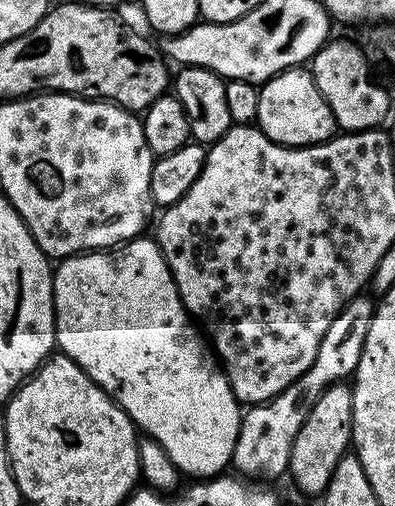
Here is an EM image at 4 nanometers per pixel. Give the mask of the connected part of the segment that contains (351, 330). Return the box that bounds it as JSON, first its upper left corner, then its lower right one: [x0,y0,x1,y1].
[231,296,374,476]

